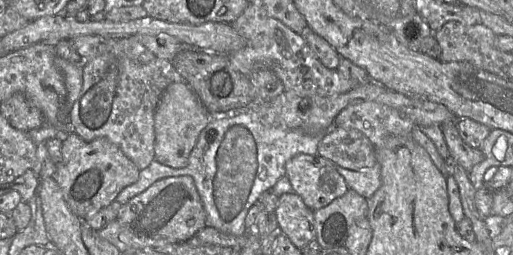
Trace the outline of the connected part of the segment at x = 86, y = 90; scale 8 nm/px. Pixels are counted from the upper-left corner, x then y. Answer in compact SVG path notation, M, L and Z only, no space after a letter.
M102 54L83 61L83 84L80 94L70 110L71 129L85 141L105 138L117 145L141 171L155 159L155 112L166 87L180 81L172 62L154 59L147 64L137 64L126 56Z

